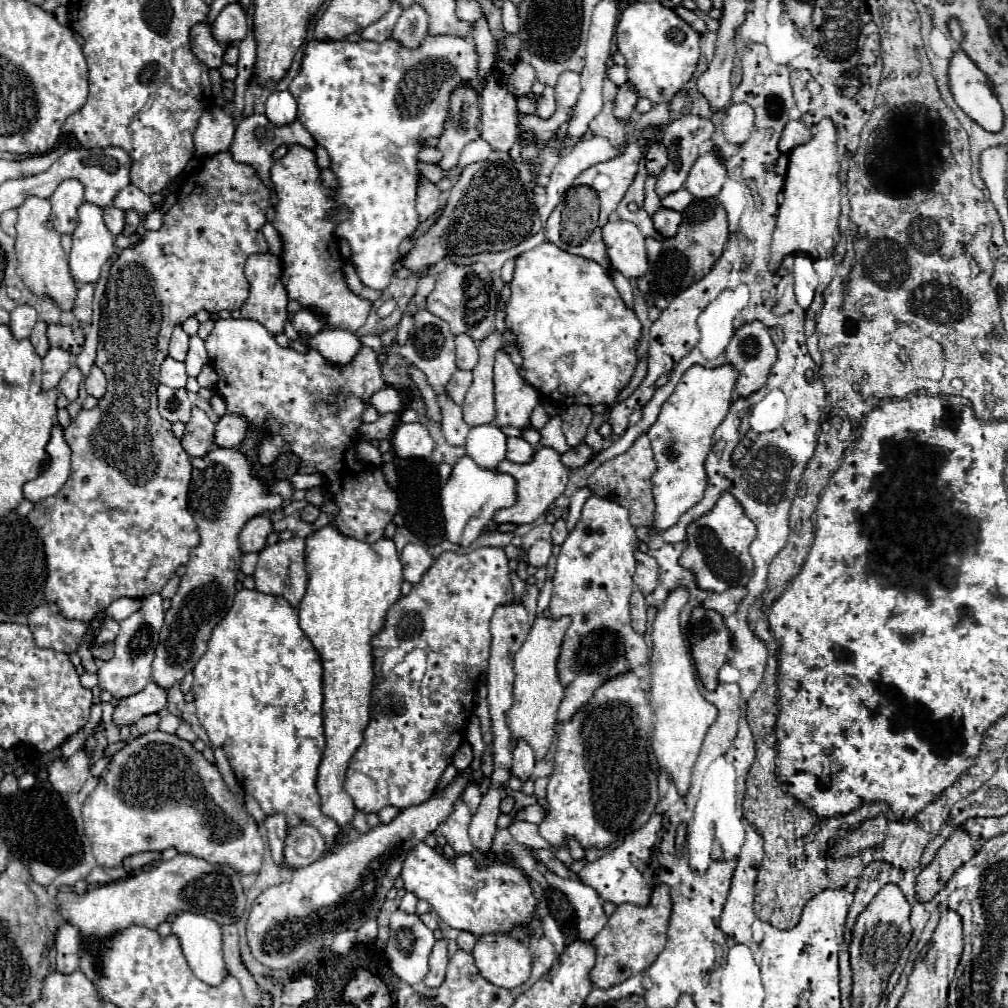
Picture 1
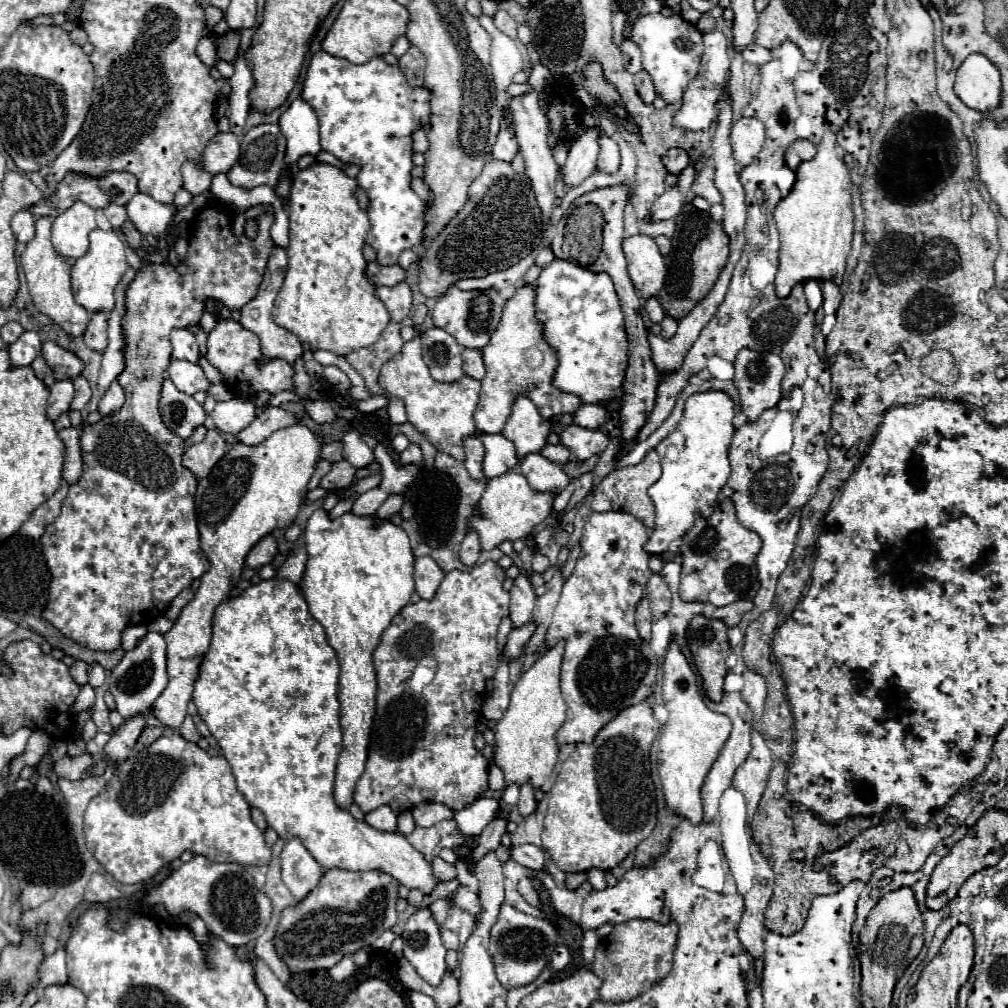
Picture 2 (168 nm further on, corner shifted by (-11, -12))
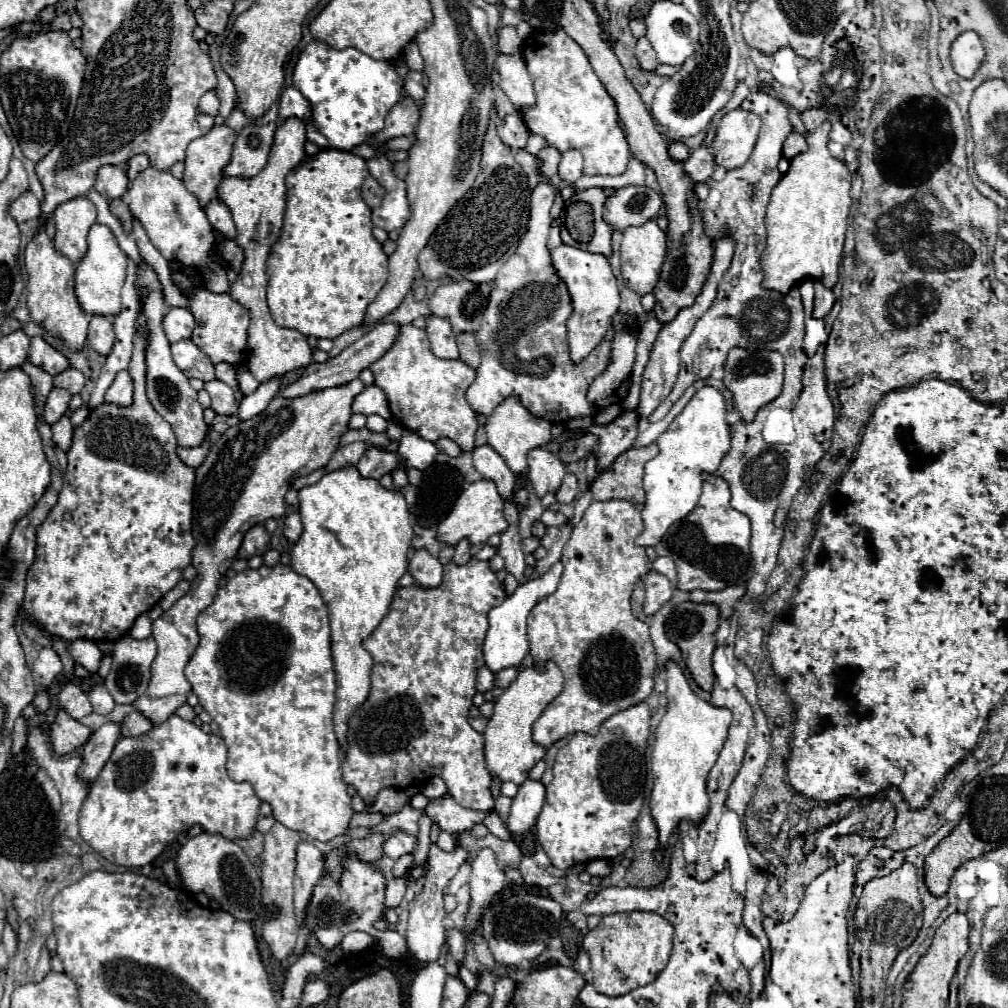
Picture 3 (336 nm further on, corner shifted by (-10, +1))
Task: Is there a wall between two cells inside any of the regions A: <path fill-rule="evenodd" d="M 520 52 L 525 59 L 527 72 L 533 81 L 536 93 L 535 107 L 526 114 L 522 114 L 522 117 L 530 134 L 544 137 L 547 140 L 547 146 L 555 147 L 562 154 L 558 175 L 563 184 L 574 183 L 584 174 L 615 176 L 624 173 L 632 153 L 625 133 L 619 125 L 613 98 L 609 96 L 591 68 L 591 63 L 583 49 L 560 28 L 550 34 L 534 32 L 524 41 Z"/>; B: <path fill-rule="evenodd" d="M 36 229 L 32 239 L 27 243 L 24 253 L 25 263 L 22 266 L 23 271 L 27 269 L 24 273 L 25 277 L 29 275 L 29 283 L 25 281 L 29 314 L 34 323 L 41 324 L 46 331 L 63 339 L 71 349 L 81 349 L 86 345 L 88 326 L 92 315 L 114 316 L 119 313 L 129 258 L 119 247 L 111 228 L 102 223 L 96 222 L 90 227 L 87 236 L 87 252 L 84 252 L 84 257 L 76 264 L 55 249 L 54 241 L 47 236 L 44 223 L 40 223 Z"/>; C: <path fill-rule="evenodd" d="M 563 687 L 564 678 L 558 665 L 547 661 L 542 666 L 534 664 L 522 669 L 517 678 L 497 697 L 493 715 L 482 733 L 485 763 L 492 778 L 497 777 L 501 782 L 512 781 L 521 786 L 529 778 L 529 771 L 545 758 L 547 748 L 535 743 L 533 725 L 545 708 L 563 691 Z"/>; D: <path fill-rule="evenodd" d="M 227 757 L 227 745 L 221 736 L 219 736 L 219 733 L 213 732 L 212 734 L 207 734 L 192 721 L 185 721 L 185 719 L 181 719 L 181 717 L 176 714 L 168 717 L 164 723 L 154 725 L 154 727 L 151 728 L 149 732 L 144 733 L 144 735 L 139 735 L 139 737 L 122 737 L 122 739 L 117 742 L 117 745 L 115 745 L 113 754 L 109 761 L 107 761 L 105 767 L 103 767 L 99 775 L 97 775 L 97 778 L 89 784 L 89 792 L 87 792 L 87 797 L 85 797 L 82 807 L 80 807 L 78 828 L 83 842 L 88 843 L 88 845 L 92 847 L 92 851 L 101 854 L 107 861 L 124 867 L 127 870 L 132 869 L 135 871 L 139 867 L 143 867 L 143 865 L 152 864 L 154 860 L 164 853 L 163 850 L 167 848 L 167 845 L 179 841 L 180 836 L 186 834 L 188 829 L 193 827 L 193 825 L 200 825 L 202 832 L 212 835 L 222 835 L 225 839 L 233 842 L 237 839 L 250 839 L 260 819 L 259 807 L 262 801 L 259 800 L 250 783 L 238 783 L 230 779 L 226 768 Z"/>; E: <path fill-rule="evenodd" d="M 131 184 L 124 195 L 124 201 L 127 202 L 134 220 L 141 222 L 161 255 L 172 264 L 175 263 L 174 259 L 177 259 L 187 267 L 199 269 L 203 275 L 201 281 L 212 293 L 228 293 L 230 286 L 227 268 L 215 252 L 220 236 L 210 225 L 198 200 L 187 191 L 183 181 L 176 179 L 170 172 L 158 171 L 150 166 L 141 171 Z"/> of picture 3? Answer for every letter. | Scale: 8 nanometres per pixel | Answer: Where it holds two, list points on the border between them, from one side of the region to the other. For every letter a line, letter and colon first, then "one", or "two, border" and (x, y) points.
A: two, border (561, 153), (564, 150), (576, 148), (583, 157), (584, 173)
B: two, border (76, 264), (73, 275), (74, 294), (80, 306), (91, 315)
C: one
D: one
E: one

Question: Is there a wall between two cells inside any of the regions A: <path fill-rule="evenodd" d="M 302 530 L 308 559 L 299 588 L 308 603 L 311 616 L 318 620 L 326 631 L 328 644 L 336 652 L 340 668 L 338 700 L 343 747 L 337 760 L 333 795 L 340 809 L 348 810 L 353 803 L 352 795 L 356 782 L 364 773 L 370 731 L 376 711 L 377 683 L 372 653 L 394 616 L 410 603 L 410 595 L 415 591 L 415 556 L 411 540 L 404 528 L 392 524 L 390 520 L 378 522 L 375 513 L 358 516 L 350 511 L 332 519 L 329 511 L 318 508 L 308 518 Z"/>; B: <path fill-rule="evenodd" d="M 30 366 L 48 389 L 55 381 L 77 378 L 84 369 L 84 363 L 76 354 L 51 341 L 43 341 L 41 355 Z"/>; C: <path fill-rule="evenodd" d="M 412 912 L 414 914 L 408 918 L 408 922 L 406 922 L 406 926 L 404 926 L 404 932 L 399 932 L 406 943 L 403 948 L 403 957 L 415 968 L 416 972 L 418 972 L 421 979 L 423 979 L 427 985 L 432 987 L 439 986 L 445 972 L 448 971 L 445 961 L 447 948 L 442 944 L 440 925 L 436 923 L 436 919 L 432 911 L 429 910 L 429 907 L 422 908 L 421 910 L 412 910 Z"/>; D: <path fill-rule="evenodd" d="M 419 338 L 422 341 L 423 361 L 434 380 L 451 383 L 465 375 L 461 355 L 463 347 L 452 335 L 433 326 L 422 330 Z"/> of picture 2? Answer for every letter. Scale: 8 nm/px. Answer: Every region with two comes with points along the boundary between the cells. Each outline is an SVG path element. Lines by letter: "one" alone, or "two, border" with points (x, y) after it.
A: one
B: two, border (40, 355), (50, 368), (51, 376), (55, 380)
C: one
D: one

